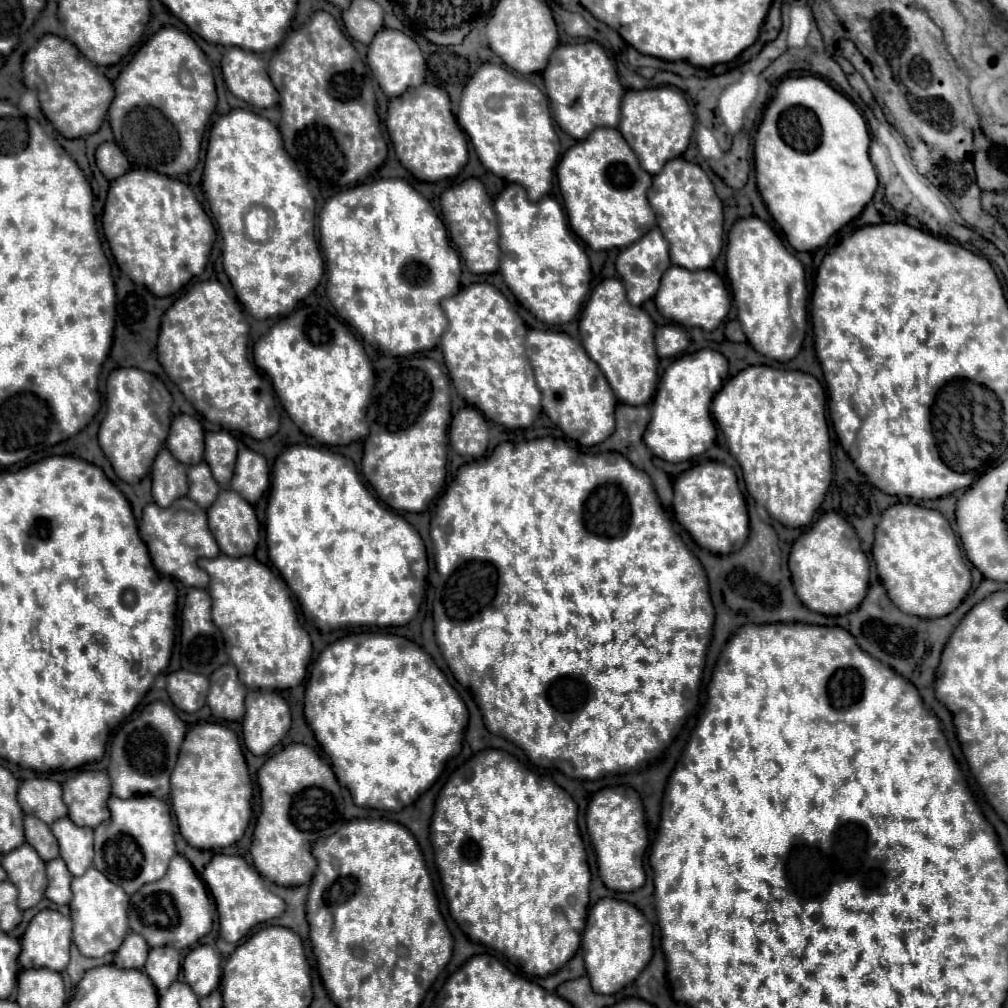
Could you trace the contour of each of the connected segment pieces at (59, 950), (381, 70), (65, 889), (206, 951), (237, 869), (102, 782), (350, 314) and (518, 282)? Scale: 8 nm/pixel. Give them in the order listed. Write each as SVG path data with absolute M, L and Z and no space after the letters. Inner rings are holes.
M41 910L21 938L19 964L23 968L51 968L63 972L69 962L71 918L57 910Z
M381 28L379 36L375 36L375 40L369 44L367 64L369 64L375 80L379 82L381 90L389 98L395 98L395 96L403 94L409 86L417 88L425 82L425 60L423 60L421 48L417 46L417 42L409 34L405 34L401 30Z
M61 858L47 862L47 878L49 878L49 886L47 886L45 896L55 904L69 904L69 900L71 900L71 878L73 876Z
M201 944L193 948L183 960L183 974L185 974L185 982L199 998L207 996L219 986L219 978L221 978L219 952L209 944Z
M215 854L203 868L201 878L205 880L219 914L219 934L225 942L239 942L255 924L277 918L285 910L285 902L267 890L261 874L247 864L241 856Z
M81 770L63 784L63 800L69 808L69 818L79 826L95 828L109 818L107 798L111 780L101 770Z
M399 178L357 184L325 202L319 212L319 234L327 262L327 298L367 344L391 356L411 356L439 344L439 336L447 328L441 300L459 290L461 262L447 238L445 224L423 194Z
M508 184L494 202L494 210L499 226L499 246L501 246L501 274L509 290L515 294L515 298L521 302L523 308L527 308L537 320L545 324L565 324L575 318L575 314L581 310L585 296L589 292L591 284L591 268L589 258L585 254L585 248L577 244L577 236L569 230L567 218L562 205L553 197L545 197L539 202L531 202L525 194L525 188L519 184Z

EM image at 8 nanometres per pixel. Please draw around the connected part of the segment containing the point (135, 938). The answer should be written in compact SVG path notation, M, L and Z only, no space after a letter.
M129 932L121 944L121 948L115 952L113 966L117 968L137 968L141 970L149 954L149 946L137 932Z

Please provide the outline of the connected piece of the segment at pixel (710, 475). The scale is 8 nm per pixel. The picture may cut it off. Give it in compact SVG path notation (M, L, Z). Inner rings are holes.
M713 460L697 464L675 480L673 490L675 518L701 548L713 554L731 554L745 544L749 534L749 516L733 468Z

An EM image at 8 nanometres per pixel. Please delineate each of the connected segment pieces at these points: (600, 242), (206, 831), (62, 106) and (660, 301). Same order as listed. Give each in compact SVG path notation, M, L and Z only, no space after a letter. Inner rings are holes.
M595 128L585 140L571 146L557 164L557 180L571 230L593 250L629 246L655 226L655 212L645 196L651 174L641 170L617 128Z
M199 722L191 726L171 774L171 806L181 836L201 850L235 844L249 826L251 796L253 786L237 734L217 722Z
M45 34L33 50L23 56L23 82L27 88L35 88L39 94L41 110L45 118L65 136L81 138L99 130L107 108L113 100L113 86L107 78L99 76L93 68L87 68L81 58L77 60L73 44L55 34ZM61 66L61 72L59 72ZM41 82L41 86L39 86Z
M671 266L671 268L667 268L667 272L663 272L659 292L655 294L655 304L657 304L657 310L667 320L673 320L675 324L681 324L685 328L699 326L703 330L715 330L725 320L725 316L731 308L729 292L719 274L715 274L713 270L691 272L687 268L679 268L679 266Z

